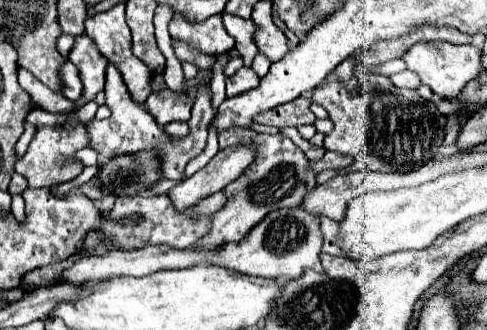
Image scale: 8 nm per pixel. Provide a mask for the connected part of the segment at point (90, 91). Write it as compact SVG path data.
M78 36L74 42L74 50L70 50L70 62L78 68L80 80L82 80L82 96L74 102L74 108L84 106L86 102L94 100L94 96L104 88L104 78L106 78L106 58L98 52L96 44L86 36Z

